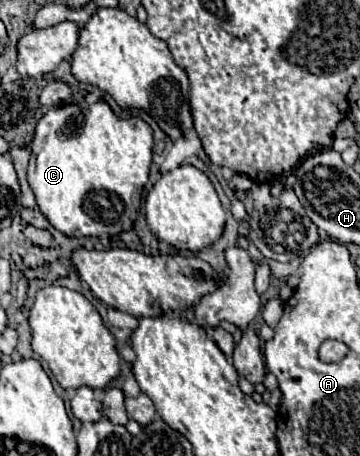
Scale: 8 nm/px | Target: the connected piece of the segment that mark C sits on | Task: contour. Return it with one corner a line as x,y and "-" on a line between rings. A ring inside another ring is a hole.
100,100
86,108
76,104
64,104
50,108
36,124
32,142
32,158
28,166
28,184
36,196
40,212
48,222
70,236
80,232
82,236
116,236
130,230
142,198
142,188
148,182
148,170
152,164
152,128
138,116
116,116
112,108

